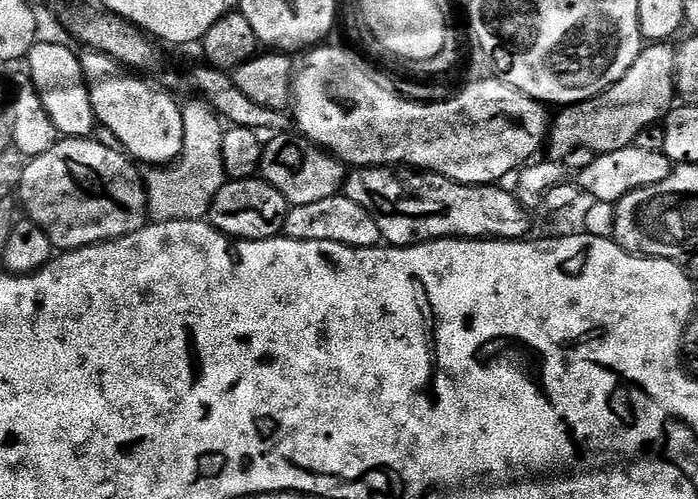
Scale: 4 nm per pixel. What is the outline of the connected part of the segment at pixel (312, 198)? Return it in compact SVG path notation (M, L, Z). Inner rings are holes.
M288 134L273 135L276 137L272 141L269 139L264 145L259 171L263 180L270 186L274 186L274 190L278 190L278 194L282 194L282 198L286 198L289 205L310 206L310 202L322 202L322 198L341 195L346 179L345 165L331 152L325 152L323 148L313 144L307 138L301 138L299 135L296 135L297 137L284 135Z

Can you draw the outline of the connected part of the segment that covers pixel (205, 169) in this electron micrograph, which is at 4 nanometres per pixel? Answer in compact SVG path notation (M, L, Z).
M194 100L181 109L184 144L178 163L169 168L154 166L142 176L147 194L148 215L157 223L203 219L212 207L218 190L225 184L222 166L222 138L225 127L219 116L205 103Z

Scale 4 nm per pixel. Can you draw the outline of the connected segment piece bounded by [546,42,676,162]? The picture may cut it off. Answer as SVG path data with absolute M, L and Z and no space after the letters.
M668 42L649 43L614 87L607 88L593 100L565 107L557 120L555 117L546 141L546 152L552 155L549 157L553 161L564 162L574 150L585 148L601 154L627 148L643 128L657 123L673 107L675 92L676 48Z

